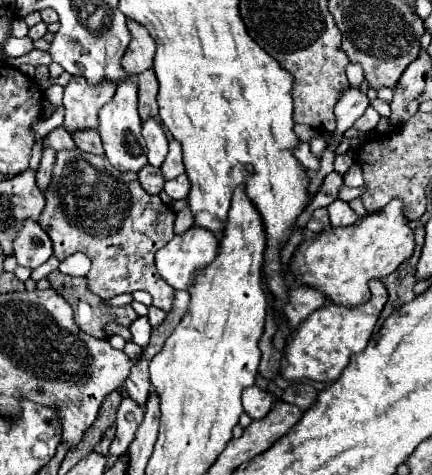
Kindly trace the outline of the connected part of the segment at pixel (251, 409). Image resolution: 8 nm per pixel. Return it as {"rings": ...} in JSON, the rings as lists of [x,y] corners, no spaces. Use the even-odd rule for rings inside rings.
{"rings":[[[256,385],[248,387],[244,393],[242,393],[242,405],[244,405],[244,411],[252,417],[252,419],[262,419],[274,405],[276,397],[264,389],[258,389]]]}

